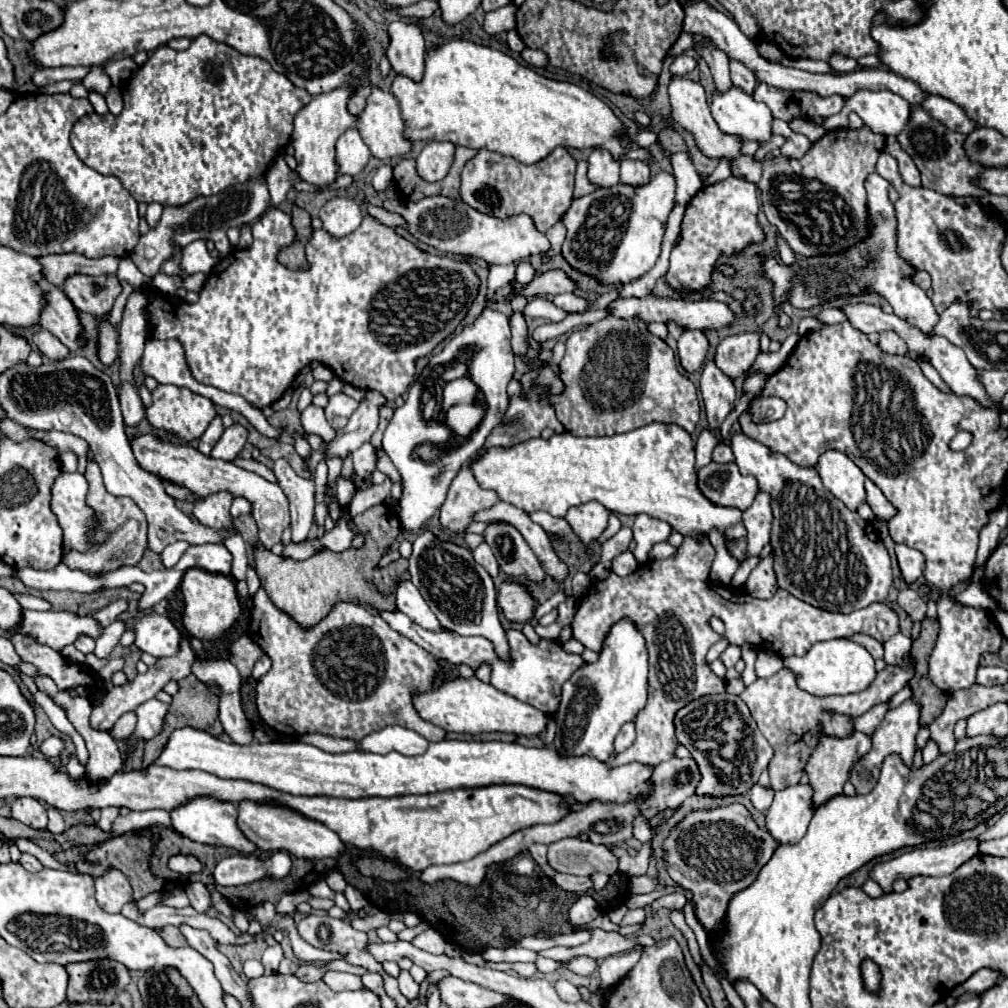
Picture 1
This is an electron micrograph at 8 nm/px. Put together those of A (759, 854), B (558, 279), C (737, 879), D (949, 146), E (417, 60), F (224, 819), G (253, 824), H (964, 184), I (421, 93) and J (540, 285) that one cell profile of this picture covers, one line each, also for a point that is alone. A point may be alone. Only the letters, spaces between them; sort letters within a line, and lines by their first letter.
A C
B J
D H
E
F
G
I

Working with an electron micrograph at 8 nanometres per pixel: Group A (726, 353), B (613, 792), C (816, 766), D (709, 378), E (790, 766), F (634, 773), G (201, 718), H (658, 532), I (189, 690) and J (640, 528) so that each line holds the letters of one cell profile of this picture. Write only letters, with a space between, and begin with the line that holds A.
A
B F
C
D
E
G I
H J

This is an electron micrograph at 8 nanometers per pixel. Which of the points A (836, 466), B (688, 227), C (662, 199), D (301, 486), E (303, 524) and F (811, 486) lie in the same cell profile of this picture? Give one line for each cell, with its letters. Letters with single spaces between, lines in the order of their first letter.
A
B
C
D E
F

